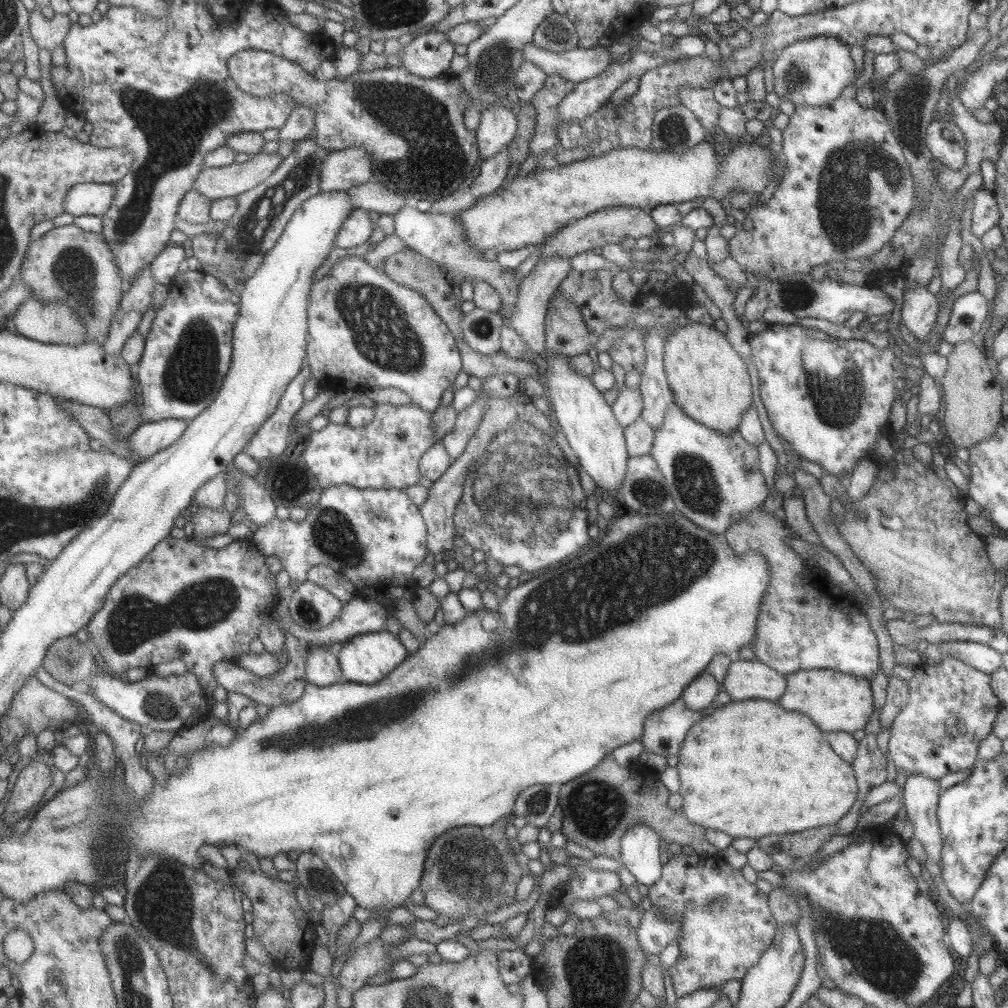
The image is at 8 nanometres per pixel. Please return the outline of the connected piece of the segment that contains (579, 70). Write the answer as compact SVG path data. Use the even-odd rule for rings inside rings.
M530 42L522 48L521 54L525 61L541 67L546 75L556 74L572 83L601 74L615 61L609 50L598 44L588 49L577 46L563 52L551 52Z

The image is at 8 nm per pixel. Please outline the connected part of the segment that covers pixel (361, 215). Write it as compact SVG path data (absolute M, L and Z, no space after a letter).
M354 208L343 221L342 227L336 232L334 246L339 248L353 248L361 246L369 240L373 230L374 216L368 211Z

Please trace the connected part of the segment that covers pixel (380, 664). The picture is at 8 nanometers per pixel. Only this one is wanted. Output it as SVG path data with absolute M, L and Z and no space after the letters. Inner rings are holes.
M388 631L368 632L354 636L334 648L334 651L343 680L367 685L387 677L407 655L398 637Z

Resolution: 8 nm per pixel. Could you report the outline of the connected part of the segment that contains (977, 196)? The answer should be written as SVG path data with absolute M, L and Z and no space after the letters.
M983 185L974 190L973 207L971 208L971 232L975 239L981 238L983 233L998 224L999 211L992 190Z

